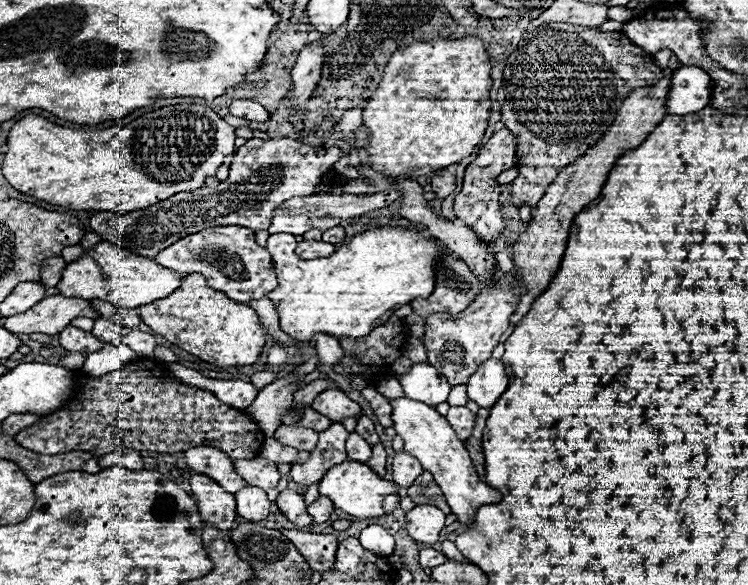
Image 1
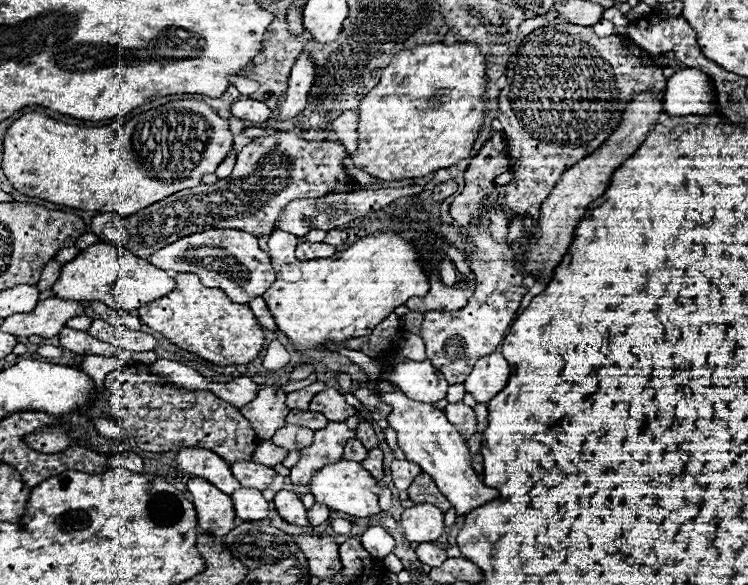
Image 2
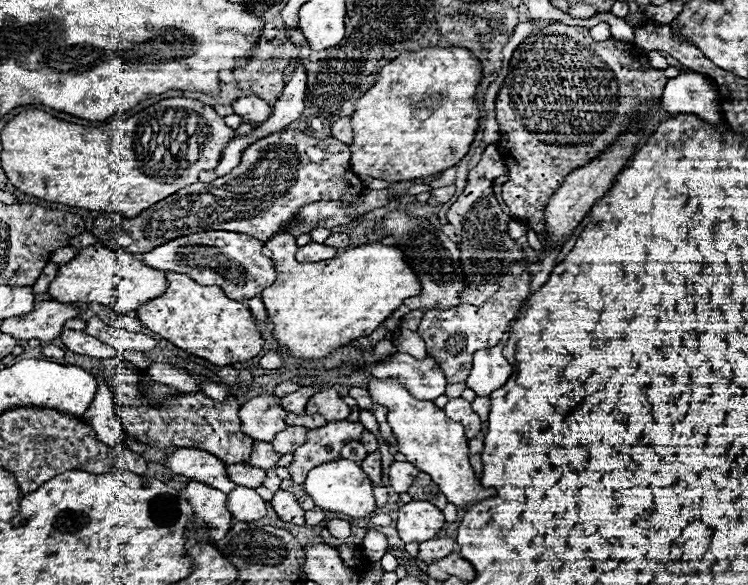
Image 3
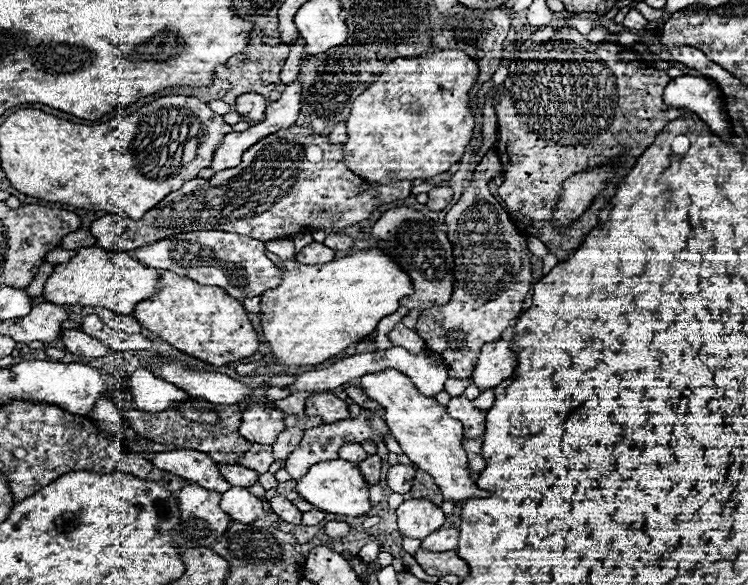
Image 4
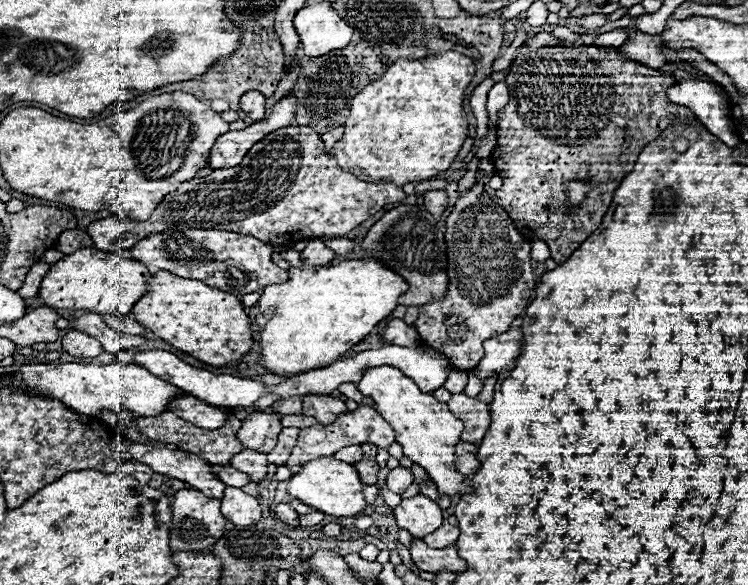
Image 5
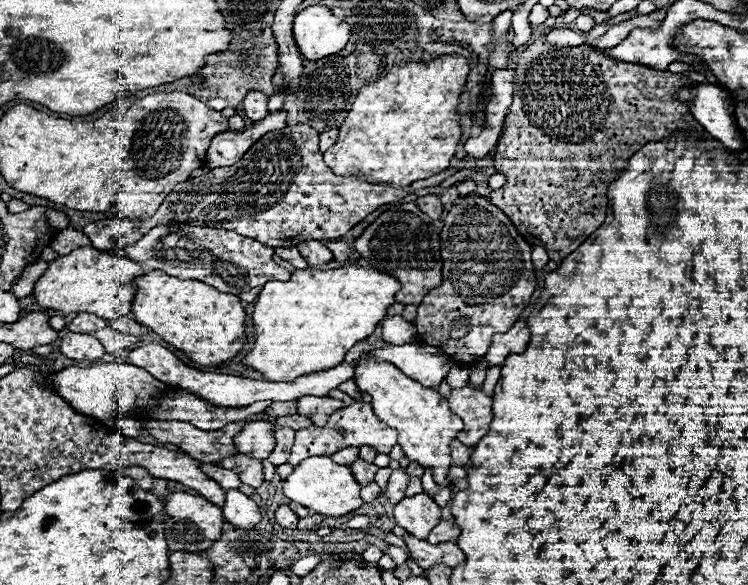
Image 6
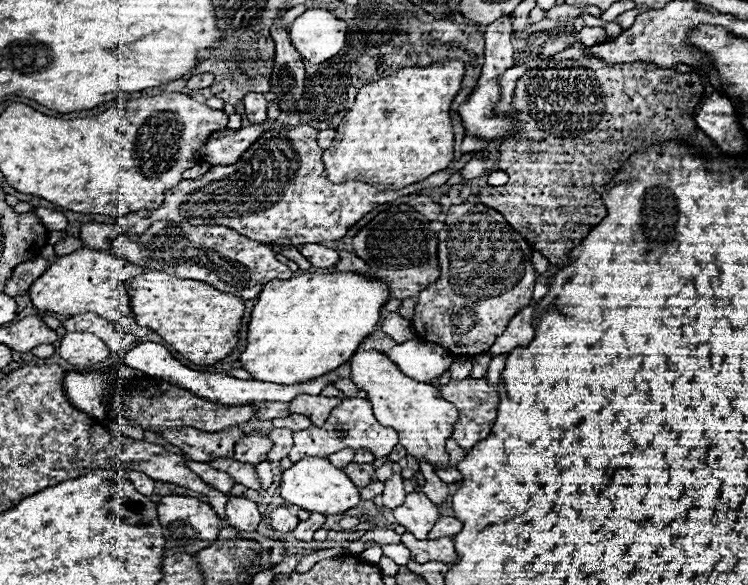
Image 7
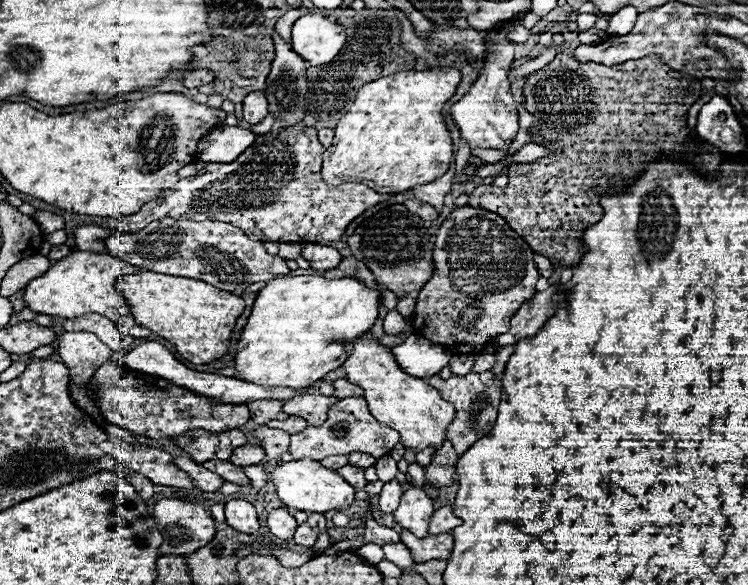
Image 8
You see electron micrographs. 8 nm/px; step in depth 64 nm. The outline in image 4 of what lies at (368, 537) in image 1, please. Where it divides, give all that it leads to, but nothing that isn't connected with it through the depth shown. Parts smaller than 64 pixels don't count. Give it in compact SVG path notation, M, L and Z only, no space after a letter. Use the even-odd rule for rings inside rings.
M370 538L364 546L362 546L362 550L358 552L358 556L364 560L364 562L368 562L368 564L372 564L372 562L376 562L376 556L380 554L380 542L376 540L376 538Z

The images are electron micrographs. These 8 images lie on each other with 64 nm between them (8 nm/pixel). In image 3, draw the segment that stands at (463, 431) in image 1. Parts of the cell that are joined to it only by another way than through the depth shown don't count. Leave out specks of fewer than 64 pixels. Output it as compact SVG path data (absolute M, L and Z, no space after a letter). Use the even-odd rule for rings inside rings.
M458 398L458 400L450 400L444 408L446 416L454 422L460 422L464 426L464 434L468 438L474 438L478 432L480 432L480 418L478 414L472 410L470 402L466 402L464 398Z

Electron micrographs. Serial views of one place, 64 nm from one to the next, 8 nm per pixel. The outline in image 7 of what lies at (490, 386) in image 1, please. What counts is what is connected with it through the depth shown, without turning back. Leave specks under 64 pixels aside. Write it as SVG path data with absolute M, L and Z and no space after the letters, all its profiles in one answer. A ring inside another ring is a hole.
M536 304L522 308L522 312L518 312L518 316L514 316L514 320L508 324L506 332L496 336L496 342L488 350L488 354L492 358L500 356L500 354L508 354L510 350L514 350L518 346L526 346L532 340L532 336L534 336L534 308L536 308Z

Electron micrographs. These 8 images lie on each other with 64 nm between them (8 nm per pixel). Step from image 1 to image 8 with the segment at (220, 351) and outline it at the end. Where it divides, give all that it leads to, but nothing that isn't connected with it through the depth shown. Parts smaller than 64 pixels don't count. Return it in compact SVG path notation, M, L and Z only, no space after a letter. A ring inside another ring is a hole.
M138 272L118 280L118 288L128 298L134 320L176 346L178 354L192 364L208 364L224 356L230 348L232 330L244 310L244 300L218 290L206 282L168 276L158 272Z

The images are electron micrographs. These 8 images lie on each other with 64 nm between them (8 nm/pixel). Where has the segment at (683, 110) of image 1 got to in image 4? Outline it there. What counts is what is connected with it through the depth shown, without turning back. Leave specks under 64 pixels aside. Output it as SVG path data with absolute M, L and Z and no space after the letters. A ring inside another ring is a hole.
M704 76L672 78L664 90L664 104L668 108L682 108L698 114L712 128L712 132L730 138L722 92L718 92L718 84L712 80L706 80Z

